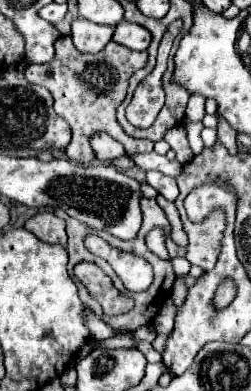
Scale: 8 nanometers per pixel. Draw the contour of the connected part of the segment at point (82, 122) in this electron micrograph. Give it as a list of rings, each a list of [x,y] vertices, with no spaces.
[[[62,33],[60,39],[54,43],[56,55],[52,63],[46,65],[26,65],[26,79],[46,87],[54,95],[54,111],[64,117],[70,127],[72,127],[72,141],[64,149],[64,155],[70,161],[76,161],[83,165],[91,164],[96,160],[94,151],[88,143],[90,135],[96,131],[106,131],[110,133],[116,141],[120,141],[126,149],[128,155],[136,153],[150,153],[154,149],[152,141],[138,141],[134,137],[128,137],[124,129],[116,121],[116,107],[124,101],[126,89],[128,89],[128,79],[134,71],[142,69],[148,61],[148,53],[138,53],[132,51],[124,45],[110,43],[104,47],[104,51],[90,55],[90,53],[80,53],[76,51],[72,37],[68,33]]]

